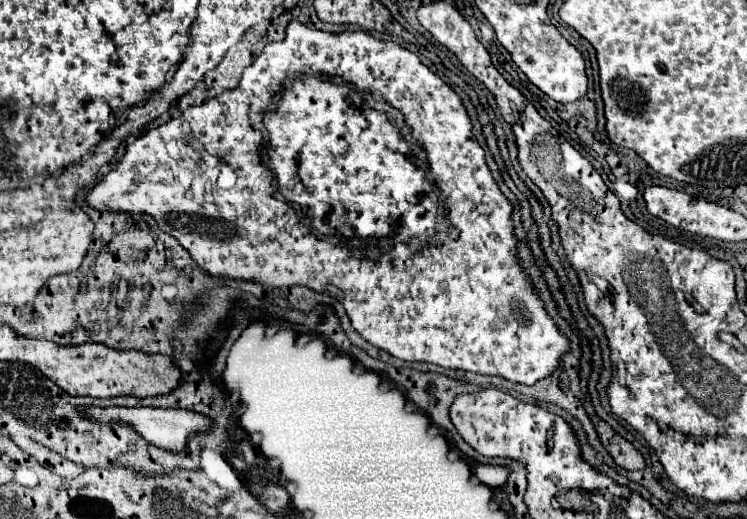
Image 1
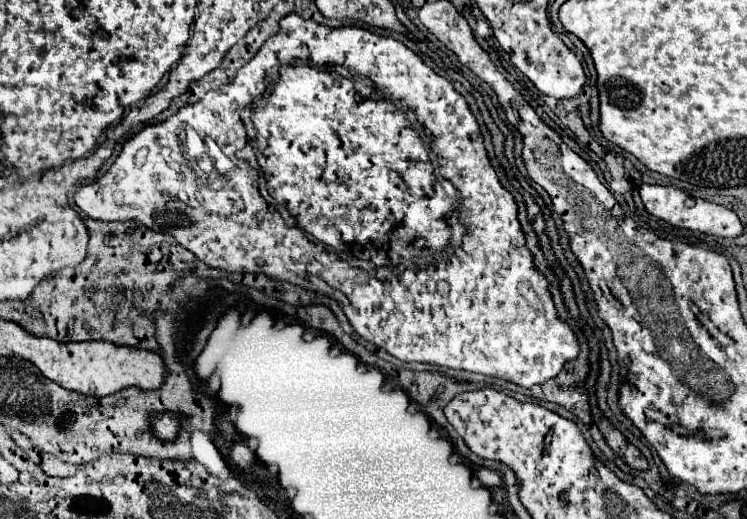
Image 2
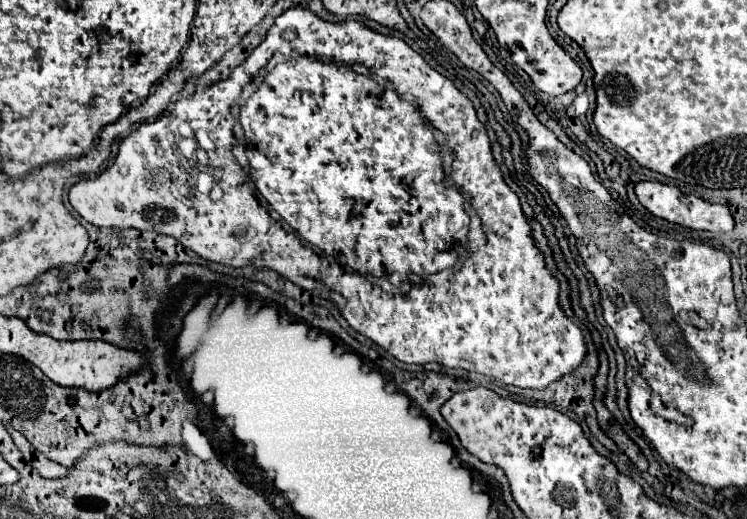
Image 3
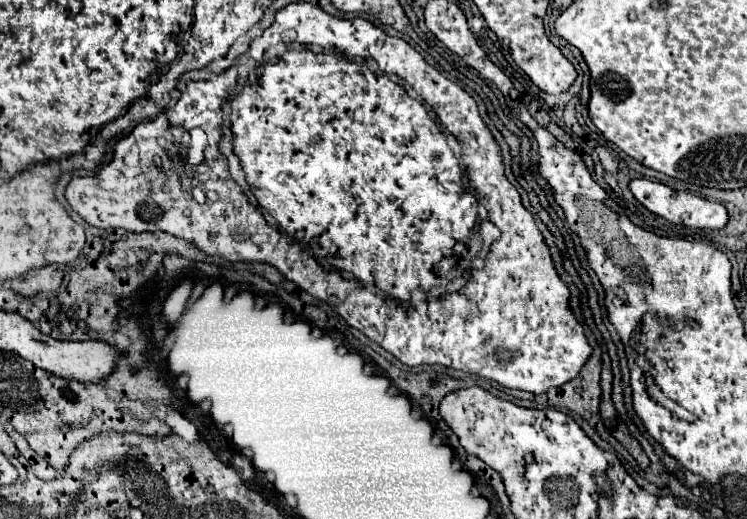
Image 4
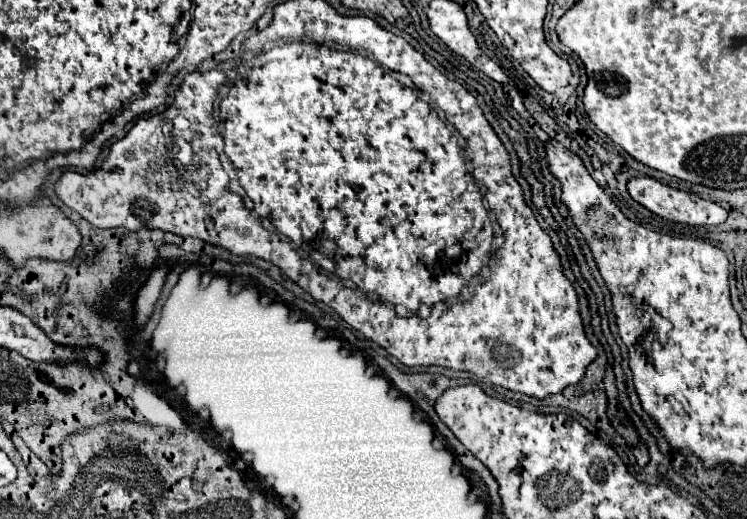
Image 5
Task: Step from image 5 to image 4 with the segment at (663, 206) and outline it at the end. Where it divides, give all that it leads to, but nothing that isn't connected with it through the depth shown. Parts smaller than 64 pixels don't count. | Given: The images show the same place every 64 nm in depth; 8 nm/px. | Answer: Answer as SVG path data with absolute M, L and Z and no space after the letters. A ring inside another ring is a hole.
M648 178L632 180L630 182L630 192L652 214L658 214L658 216L662 216L662 218L666 218L668 222L674 222L674 224L692 226L692 228L714 228L714 230L718 230L718 228L724 228L726 222L728 222L728 212L726 212L726 208L722 204L704 200L704 198L694 196L690 192L676 192L670 186L664 186L660 182L648 180Z

